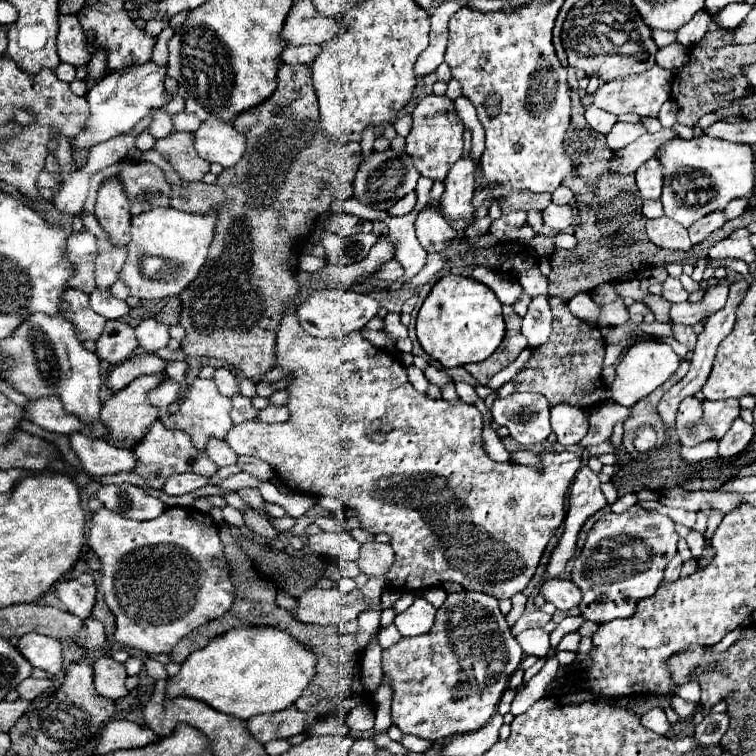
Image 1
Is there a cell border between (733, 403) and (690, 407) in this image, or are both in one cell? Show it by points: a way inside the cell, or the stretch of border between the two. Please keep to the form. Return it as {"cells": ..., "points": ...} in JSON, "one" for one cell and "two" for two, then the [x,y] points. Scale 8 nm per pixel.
{"cells":"two","points":[[702,402],[703,420],[704,423],[712,430],[712,435],[714,436],[714,439]]}

